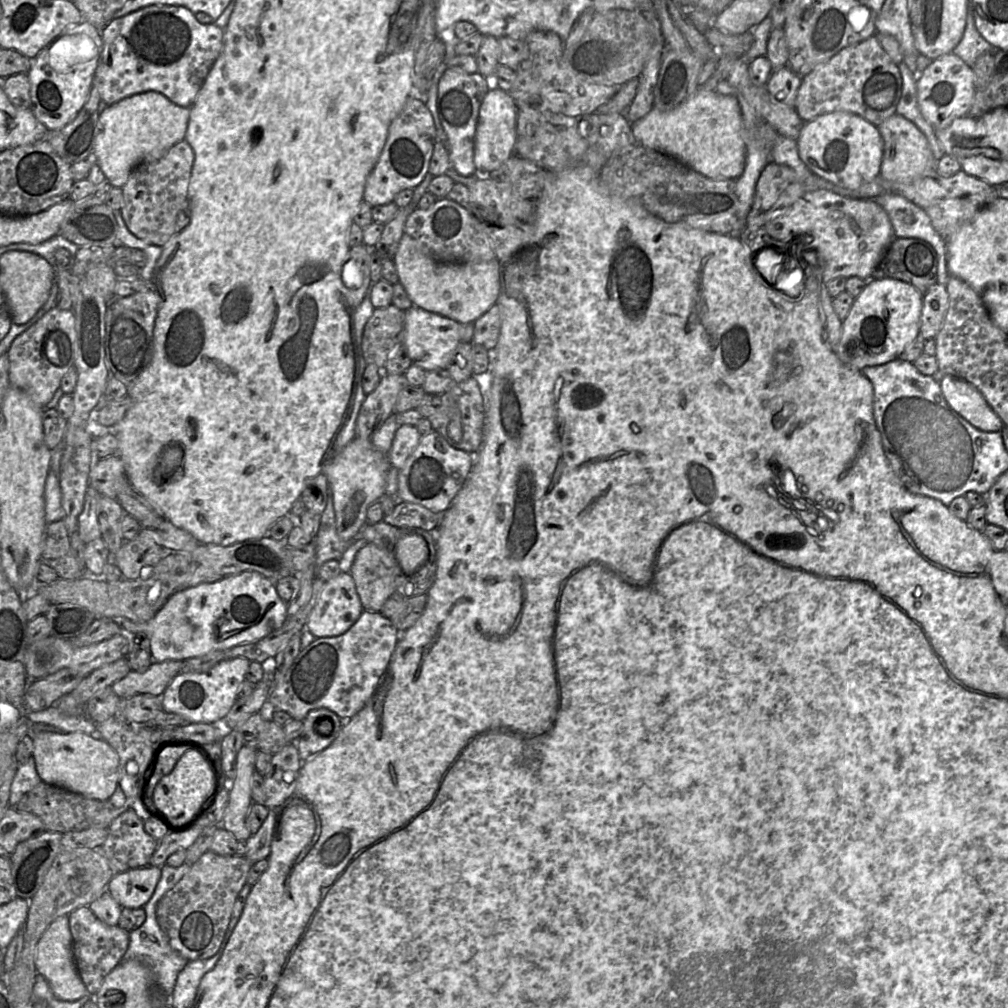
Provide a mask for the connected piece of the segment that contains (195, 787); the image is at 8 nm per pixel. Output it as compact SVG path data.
M187 750L173 771L157 783L152 799L174 824L182 824L192 819L200 804L213 789L213 774L208 762L196 750Z

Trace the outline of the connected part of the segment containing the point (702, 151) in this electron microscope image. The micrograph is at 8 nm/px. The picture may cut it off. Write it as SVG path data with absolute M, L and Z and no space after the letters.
M698 87L692 96L672 110L652 108L647 115L632 123L632 134L643 146L670 156L708 178L736 180L745 168L744 122L734 95L722 95L715 90Z

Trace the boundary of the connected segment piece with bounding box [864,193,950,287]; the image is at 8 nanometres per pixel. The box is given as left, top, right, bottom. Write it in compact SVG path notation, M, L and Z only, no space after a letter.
M884 193L876 198L864 200L874 200L885 210L893 227L895 238L919 238L931 244L937 254L937 282L946 287L950 276L947 268L947 242L934 229L927 213L921 207L897 194Z

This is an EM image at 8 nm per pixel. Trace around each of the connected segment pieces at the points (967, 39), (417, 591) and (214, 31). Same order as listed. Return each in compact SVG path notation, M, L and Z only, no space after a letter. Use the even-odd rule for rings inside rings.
M969 4L963 37L952 53L972 68L976 59L985 52L996 52L996 48L987 42L977 31L973 17L973 6Z
M420 528L399 529L401 535L417 534L422 536L428 544L429 557L424 566L413 574L405 574L399 565L396 566L396 592L405 598L426 594L435 581L437 571L436 533Z
M164 4L148 5L113 19L101 29L101 36L102 54L94 80L101 100L108 105L135 94L155 91L178 106L190 108L224 44L224 30L215 23L201 24L189 9Z

